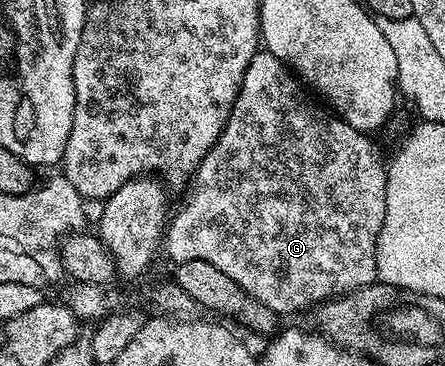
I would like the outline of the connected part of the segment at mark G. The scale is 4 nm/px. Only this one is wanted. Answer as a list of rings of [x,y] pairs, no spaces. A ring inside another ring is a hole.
[[[259,50],[248,62],[248,70],[244,74],[244,82],[238,91],[236,102],[232,106],[232,114],[228,114],[228,122],[220,134],[220,138],[208,150],[208,154],[194,171],[193,177],[185,193],[186,201],[178,208],[178,213],[169,217],[164,231],[164,252],[174,259],[175,265],[184,262],[212,262],[223,274],[228,274],[236,286],[243,288],[252,298],[264,302],[268,310],[279,314],[285,312],[302,312],[313,309],[323,300],[332,300],[335,296],[345,296],[347,292],[355,292],[375,283],[377,274],[377,239],[380,237],[380,228],[385,216],[385,186],[387,161],[378,153],[378,148],[373,144],[371,137],[365,132],[348,126],[342,117],[333,111],[327,110],[321,103],[313,104],[306,97],[307,89],[300,83],[299,77],[287,68],[280,58],[272,53]]]

